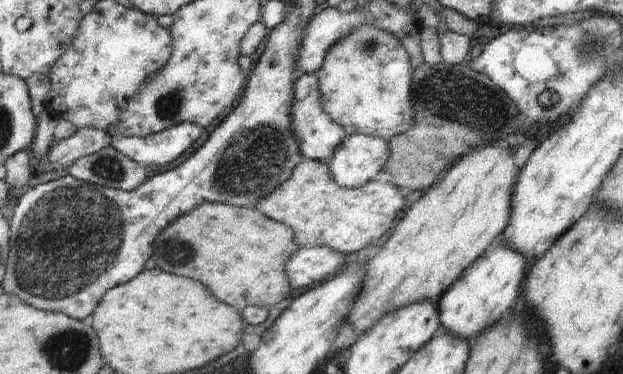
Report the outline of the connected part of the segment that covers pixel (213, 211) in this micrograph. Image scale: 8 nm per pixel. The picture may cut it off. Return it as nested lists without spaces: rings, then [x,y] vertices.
[[[202,203],[198,209],[194,209],[190,215],[182,215],[174,219],[156,239],[154,245],[154,257],[156,267],[174,275],[190,277],[196,281],[202,281],[208,291],[236,307],[246,309],[250,306],[266,306],[280,303],[286,298],[292,289],[286,273],[286,265],[292,255],[296,255],[302,249],[302,245],[296,243],[296,233],[292,227],[274,221],[272,217],[266,217],[258,209],[232,207],[223,203]]]

